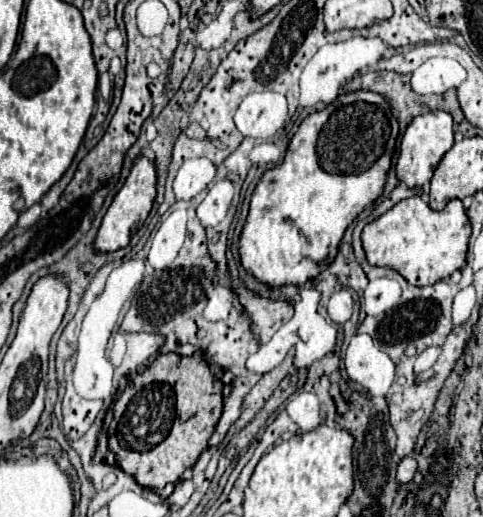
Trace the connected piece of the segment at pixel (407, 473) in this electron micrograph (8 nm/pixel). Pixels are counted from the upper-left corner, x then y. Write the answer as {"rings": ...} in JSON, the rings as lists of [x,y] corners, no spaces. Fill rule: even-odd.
{"rings":[[[406,456],[398,464],[398,476],[396,476],[396,480],[398,480],[398,484],[408,484],[414,478],[414,474],[416,474],[416,462],[414,462],[412,456]]]}

